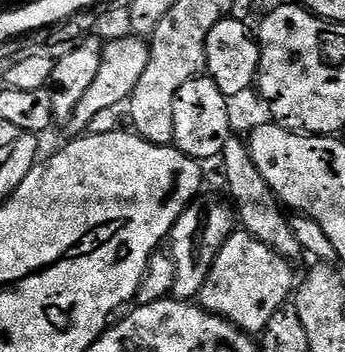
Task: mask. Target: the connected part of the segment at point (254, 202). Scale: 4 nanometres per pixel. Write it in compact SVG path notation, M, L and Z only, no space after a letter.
M233 137L226 141L222 156L223 163L224 179L228 182L227 194L230 196L239 226L258 241L270 245L270 249L277 251L283 259L296 261L296 258L301 258L302 252L292 232L289 216L276 194L270 189L270 185L266 185L266 177L258 173L258 165L254 165L248 152L247 142L243 138Z

